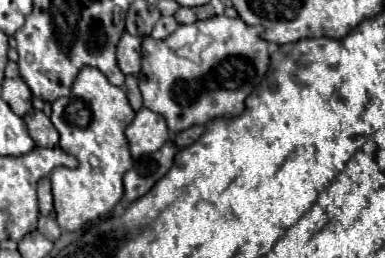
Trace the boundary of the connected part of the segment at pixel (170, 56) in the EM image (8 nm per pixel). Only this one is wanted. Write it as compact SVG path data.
M210 17L189 25L179 25L168 39L156 41L144 37L142 43L142 71L138 75L144 107L164 117L170 135L176 135L192 125L206 125L218 117L236 117L244 111L244 99L260 85L268 71L270 53L268 41L260 37L262 27L248 25L240 17Z

